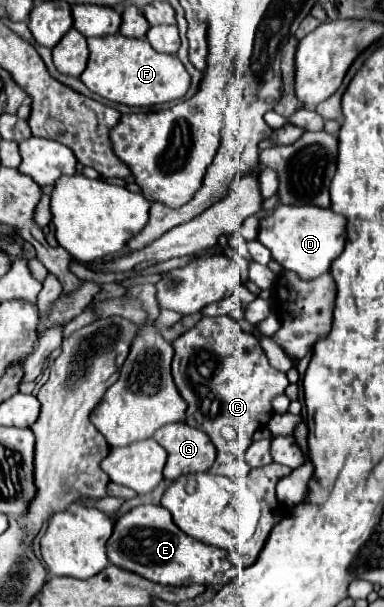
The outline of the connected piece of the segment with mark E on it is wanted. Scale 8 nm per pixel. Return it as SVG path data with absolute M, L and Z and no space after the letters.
M140 505L122 515L114 523L114 533L108 539L108 559L126 571L132 571L158 585L224 585L232 581L238 571L228 553L210 547L198 539L190 539L162 505Z

